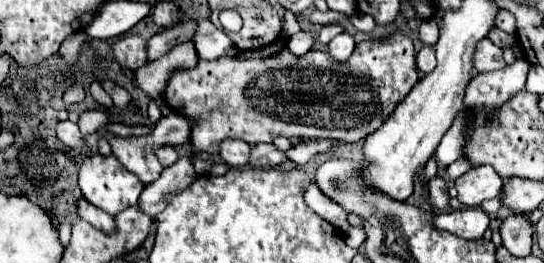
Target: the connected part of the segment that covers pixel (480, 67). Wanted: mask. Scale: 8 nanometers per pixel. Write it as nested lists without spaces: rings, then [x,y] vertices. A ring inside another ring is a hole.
[[[482,39],[476,45],[476,55],[474,55],[474,69],[478,73],[486,73],[486,71],[494,71],[494,69],[502,69],[506,65],[504,57],[502,57],[502,49],[498,45],[494,45],[490,39]]]

